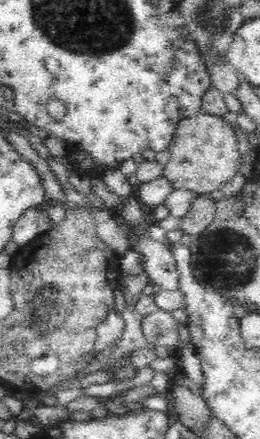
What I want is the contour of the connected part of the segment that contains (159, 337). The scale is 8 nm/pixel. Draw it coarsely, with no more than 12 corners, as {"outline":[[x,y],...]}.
{"outline":[[170,311],[143,316],[149,344],[177,347],[180,325]]}

